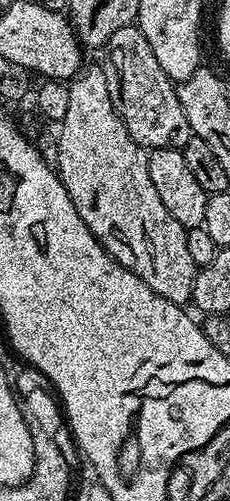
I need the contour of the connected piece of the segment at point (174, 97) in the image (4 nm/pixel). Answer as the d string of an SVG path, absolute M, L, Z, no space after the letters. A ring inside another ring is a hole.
M138 23L121 26L121 30L117 30L117 34L113 34L113 38L109 38L109 42L105 45L106 52L107 60L111 63L112 69L110 68L110 71L113 76L113 71L115 71L115 76L119 79L119 88L117 84L117 111L119 117L125 122L125 130L129 130L131 137L144 150L168 147L174 141L171 139L178 134L179 127L181 129L184 127L183 107L179 101L176 85L167 77L165 70L161 70L161 65L158 64L145 34L141 34Z

